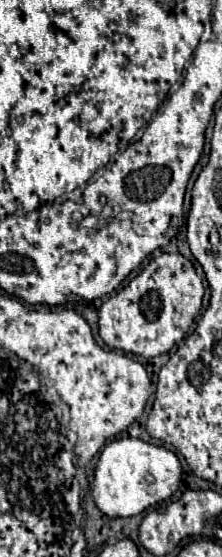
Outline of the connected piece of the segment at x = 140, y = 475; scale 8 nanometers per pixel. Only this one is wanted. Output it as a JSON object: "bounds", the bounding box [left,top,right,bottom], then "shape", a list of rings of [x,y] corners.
{"bounds":[93,438,181,518],"shape":[[[119,438],[109,442],[99,456],[93,482],[93,500],[105,516],[129,518],[141,514],[157,502],[171,498],[179,488],[179,482],[181,464],[171,450],[137,438]]]}

